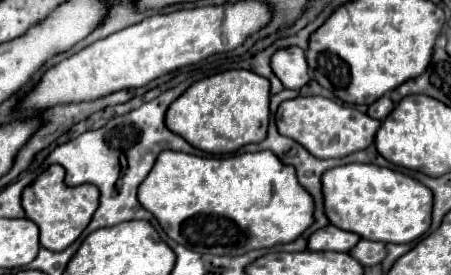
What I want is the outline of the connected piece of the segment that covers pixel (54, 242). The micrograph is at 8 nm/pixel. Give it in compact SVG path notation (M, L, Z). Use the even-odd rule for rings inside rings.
M60 164L50 166L42 172L22 194L22 206L26 216L40 228L40 244L52 252L66 250L88 226L92 214L98 208L100 192L92 184L82 186L66 186L64 184L64 168Z

